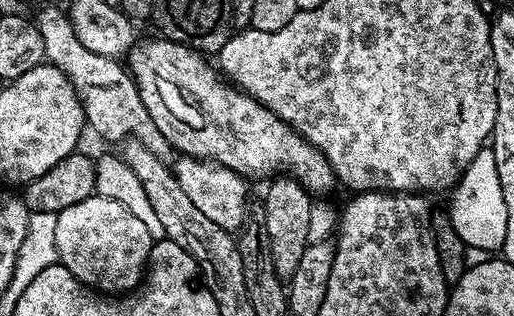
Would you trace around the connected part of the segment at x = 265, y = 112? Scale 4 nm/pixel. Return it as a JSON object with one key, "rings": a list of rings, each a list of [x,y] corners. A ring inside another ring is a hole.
{"rings":[[[164,36],[156,37],[150,42],[134,45],[129,50],[127,69],[133,76],[133,82],[137,86],[139,96],[151,120],[155,120],[155,128],[159,128],[159,132],[172,149],[174,146],[175,149],[181,150],[177,152],[182,155],[217,162],[218,165],[226,166],[229,170],[249,180],[252,178],[269,180],[277,175],[292,176],[298,179],[313,196],[325,194],[333,184],[335,185],[332,164],[308,140],[302,138],[283,119],[280,119],[275,112],[269,111],[263,103],[257,102],[240,89],[222,81],[218,71],[213,66],[209,67],[205,63],[208,61],[198,51],[192,50],[190,46],[184,46],[181,42],[170,42]]]}

